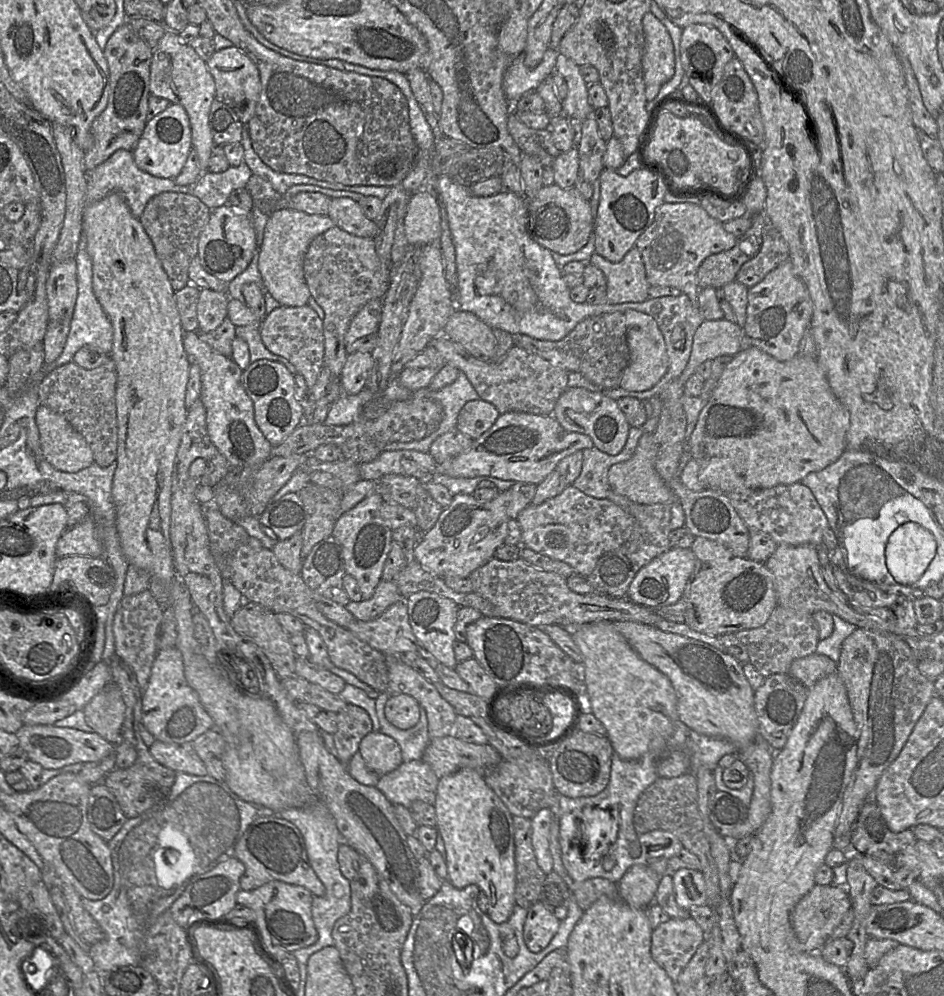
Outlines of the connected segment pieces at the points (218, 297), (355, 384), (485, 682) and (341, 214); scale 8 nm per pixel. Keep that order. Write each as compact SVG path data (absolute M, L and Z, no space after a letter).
M200 289L197 304L198 332L208 333L221 325L227 317L229 299L227 292Z
M356 351L347 356L340 383L345 394L358 394L368 386L368 379L373 367L372 352Z
M475 658L457 663L455 671L471 688L471 694L490 701L500 691Z
M348 197L331 198L328 216L344 231L365 238L374 238L378 227L368 219L358 202Z

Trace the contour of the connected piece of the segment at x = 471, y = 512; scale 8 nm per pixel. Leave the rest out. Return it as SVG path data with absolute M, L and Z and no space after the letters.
M499 492L487 502L477 501L470 494L456 494L453 496L450 505L443 509L435 525L421 534L421 538L414 548L414 559L425 571L434 576L468 578L474 570L493 558L496 549L505 543L508 521L506 493Z

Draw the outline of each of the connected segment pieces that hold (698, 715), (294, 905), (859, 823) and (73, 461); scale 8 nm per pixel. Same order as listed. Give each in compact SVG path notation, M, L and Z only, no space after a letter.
M634 621L612 622L632 649L670 680L677 694L679 719L699 734L723 738L739 748L739 759L746 764L754 781L754 791L745 822L733 831L735 839L754 835L771 812L771 769L775 750L758 732L754 707L755 690L743 673L743 664L733 656L702 641L664 632L653 625Z
M280 880L270 881L256 889L236 893L236 903L255 912L254 921L260 928L266 949L278 955L308 947L317 941L317 931L312 919L313 894L303 886Z
M874 793L861 806L849 838L852 852L873 857L892 868L897 853L917 840L911 829L893 832L887 827Z
M40 405L35 421L43 456L55 469L76 473L95 462L84 437L62 415Z

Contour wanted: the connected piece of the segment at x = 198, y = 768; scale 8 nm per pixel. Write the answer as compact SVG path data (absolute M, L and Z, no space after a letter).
M155 740L148 748L157 762L176 773L183 772L195 776L208 774L205 764L190 742L175 744Z

